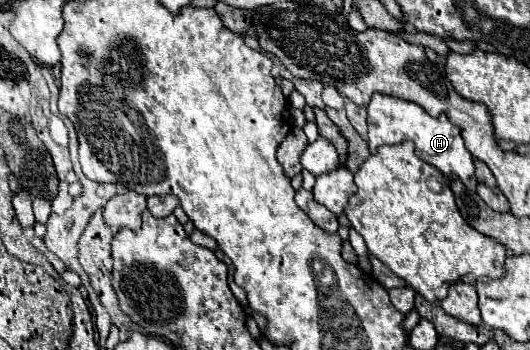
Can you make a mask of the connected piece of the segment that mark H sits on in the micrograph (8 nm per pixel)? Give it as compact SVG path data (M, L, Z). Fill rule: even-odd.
M374 94L370 104L368 104L368 146L370 152L374 154L380 146L384 144L400 144L412 140L414 142L414 154L438 168L442 174L456 174L468 190L476 190L476 176L474 176L474 158L468 152L460 130L450 124L446 116L436 116L432 118L414 102L398 100L394 96L386 94Z

